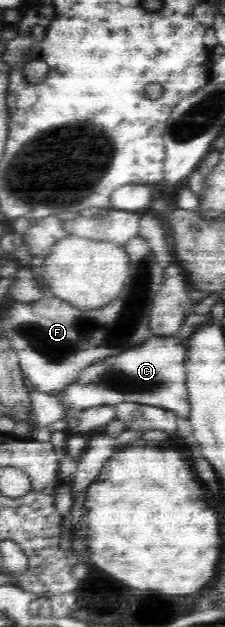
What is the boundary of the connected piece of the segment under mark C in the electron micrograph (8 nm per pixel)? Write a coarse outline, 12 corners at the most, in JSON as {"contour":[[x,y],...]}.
{"contour":[[175,334],[83,369],[69,411],[133,402],[190,419]]}

